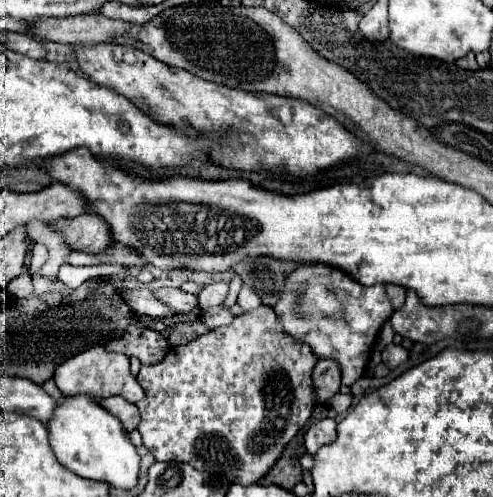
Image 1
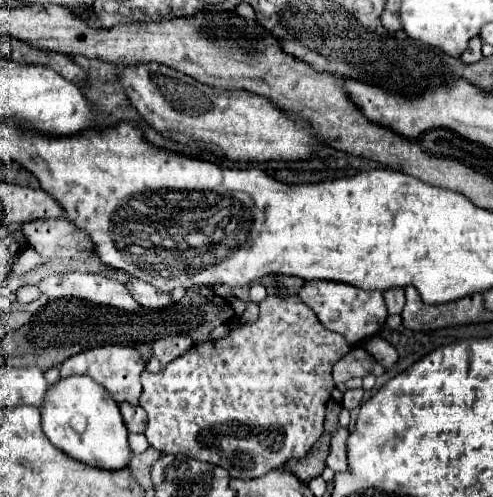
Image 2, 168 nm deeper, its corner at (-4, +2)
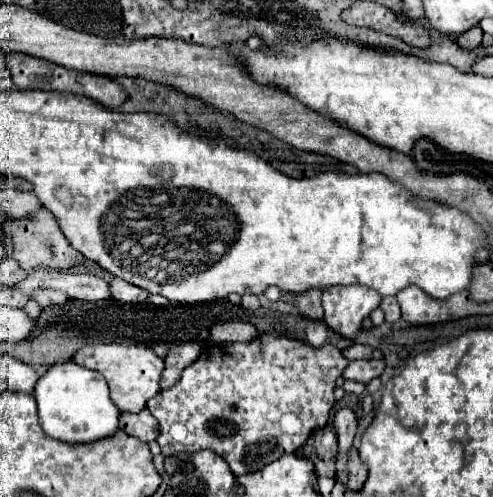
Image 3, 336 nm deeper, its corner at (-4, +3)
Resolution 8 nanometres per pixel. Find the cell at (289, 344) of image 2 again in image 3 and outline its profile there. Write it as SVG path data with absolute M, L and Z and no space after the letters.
M264 334L246 344L210 346L182 372L176 386L158 392L156 398L148 400L148 410L160 422L160 436L156 442L164 456L208 448L218 452L236 476L256 472L278 456L292 454L302 448L310 434L328 422L334 406L336 380L342 376L346 366L348 360L332 344L312 348L278 334Z

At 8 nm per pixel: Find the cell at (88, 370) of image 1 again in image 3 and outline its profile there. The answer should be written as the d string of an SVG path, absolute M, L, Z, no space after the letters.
M88 344L72 358L76 364L100 372L108 386L110 398L120 412L140 412L146 408L148 398L160 392L160 378L164 370L164 360L146 346L124 346L124 344Z

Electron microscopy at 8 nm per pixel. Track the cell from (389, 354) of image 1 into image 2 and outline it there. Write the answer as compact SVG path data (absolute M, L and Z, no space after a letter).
M372 337L364 343L364 349L370 351L378 363L382 363L384 367L392 367L398 361L398 351L384 339L380 337Z

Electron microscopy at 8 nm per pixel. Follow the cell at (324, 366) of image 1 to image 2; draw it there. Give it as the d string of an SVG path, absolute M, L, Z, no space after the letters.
M354 347L350 353L346 353L342 359L334 363L332 377L334 383L346 383L350 377L364 377L368 373L382 375L384 367L362 347Z

